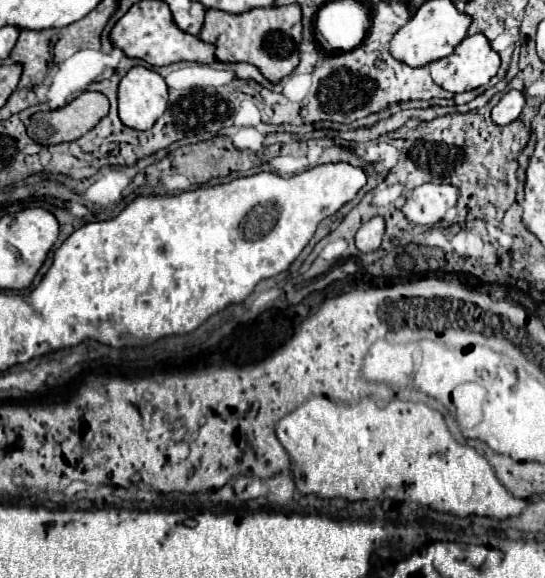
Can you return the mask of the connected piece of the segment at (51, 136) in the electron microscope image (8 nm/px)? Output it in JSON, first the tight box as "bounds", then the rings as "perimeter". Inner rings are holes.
{"bounds":[27,92,109,146],"perimeter":[[[83,92],[63,108],[49,110],[49,112],[35,112],[29,120],[27,132],[33,140],[37,140],[39,144],[45,144],[45,146],[61,144],[61,142],[73,142],[79,136],[83,136],[85,132],[89,132],[101,118],[105,118],[107,112],[109,112],[109,100],[107,100],[105,94],[101,94],[101,92]]]}

